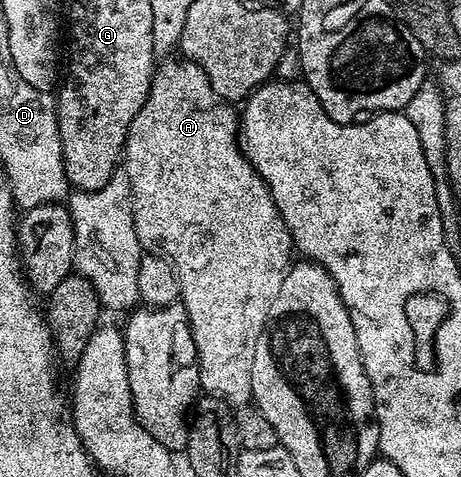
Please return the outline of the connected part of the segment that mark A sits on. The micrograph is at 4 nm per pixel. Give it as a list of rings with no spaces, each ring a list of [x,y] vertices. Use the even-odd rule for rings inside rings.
[[[164,61],[155,68],[152,77],[152,88],[148,94],[148,100],[142,105],[140,112],[134,117],[134,121],[128,127],[128,141],[124,145],[124,153],[122,156],[122,167],[126,172],[130,185],[132,186],[132,212],[134,213],[134,229],[138,233],[138,241],[140,242],[141,248],[145,252],[151,253],[153,255],[162,255],[169,263],[172,264],[174,273],[178,277],[178,285],[180,286],[180,298],[179,302],[186,309],[188,314],[188,324],[192,326],[192,336],[194,337],[194,345],[196,346],[196,363],[200,366],[200,385],[199,390],[203,392],[205,396],[211,397],[213,399],[221,399],[224,403],[227,403],[229,407],[233,409],[239,409],[251,400],[252,390],[250,389],[250,365],[254,361],[254,353],[256,352],[256,342],[260,340],[260,335],[266,329],[266,324],[269,315],[272,314],[272,306],[274,305],[278,293],[282,289],[282,281],[288,276],[288,268],[293,266],[294,258],[294,244],[292,241],[292,234],[290,229],[286,225],[286,221],[280,216],[280,210],[276,207],[274,203],[274,197],[270,193],[270,189],[265,185],[259,172],[256,171],[251,160],[244,155],[241,140],[238,138],[238,111],[234,108],[235,106],[229,105],[225,100],[220,98],[215,89],[210,85],[210,81],[206,77],[206,73],[200,67],[195,65],[185,65],[183,62],[180,63],[168,63],[172,61]]]

